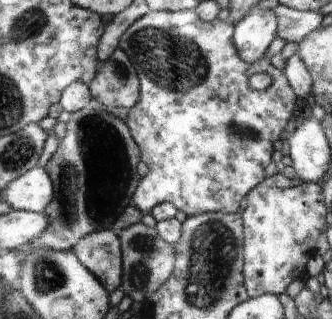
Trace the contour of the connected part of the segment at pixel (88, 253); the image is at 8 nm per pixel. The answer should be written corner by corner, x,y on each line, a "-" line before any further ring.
99,230
83,238
73,247
73,254
82,260
88,269
95,269
95,274
107,284
107,290
115,291
121,283
121,240
108,230

